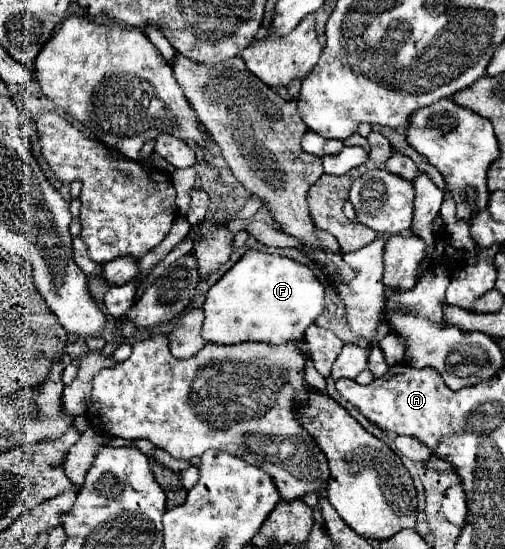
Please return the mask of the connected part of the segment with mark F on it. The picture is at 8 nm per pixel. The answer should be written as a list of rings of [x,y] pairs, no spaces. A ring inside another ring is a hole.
[[[246,251],[246,255],[206,293],[202,337],[206,343],[214,345],[230,345],[244,341],[264,341],[274,345],[292,341],[294,345],[300,345],[306,327],[314,323],[314,319],[322,311],[324,311],[324,285],[306,265],[280,255]]]

